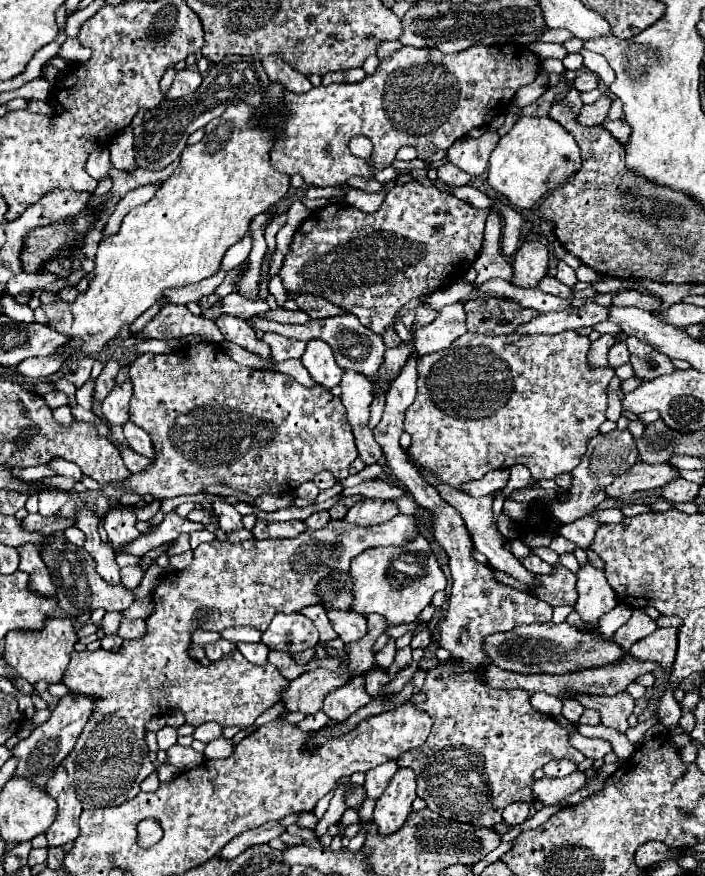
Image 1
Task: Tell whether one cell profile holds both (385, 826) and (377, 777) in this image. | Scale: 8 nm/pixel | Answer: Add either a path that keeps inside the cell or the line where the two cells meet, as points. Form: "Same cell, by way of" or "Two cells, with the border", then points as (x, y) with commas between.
Two cells, with the border (377, 801), (385, 792), (392, 776), (399, 770), (399, 767)

